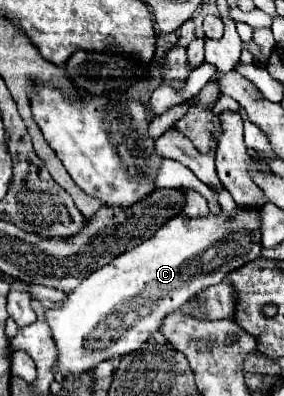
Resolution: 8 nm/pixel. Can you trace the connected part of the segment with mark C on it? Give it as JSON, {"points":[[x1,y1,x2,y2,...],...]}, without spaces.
{"points":[[237,210,235,216,205,216,205,218,187,218,175,216,171,218,153,238,141,242,139,246,123,252,111,264,89,274,57,308,45,308,45,318,51,328,53,342,57,346,57,358,53,374,57,380,67,376,83,376,89,370,97,368,97,364,105,360,119,358,123,354,139,350,141,344,149,340,153,332,159,330,163,318,171,314,171,310,181,308,189,298,207,286,219,284,227,280,227,276,253,262,261,256,261,236,259,236,259,218,261,214,255,210]]}

